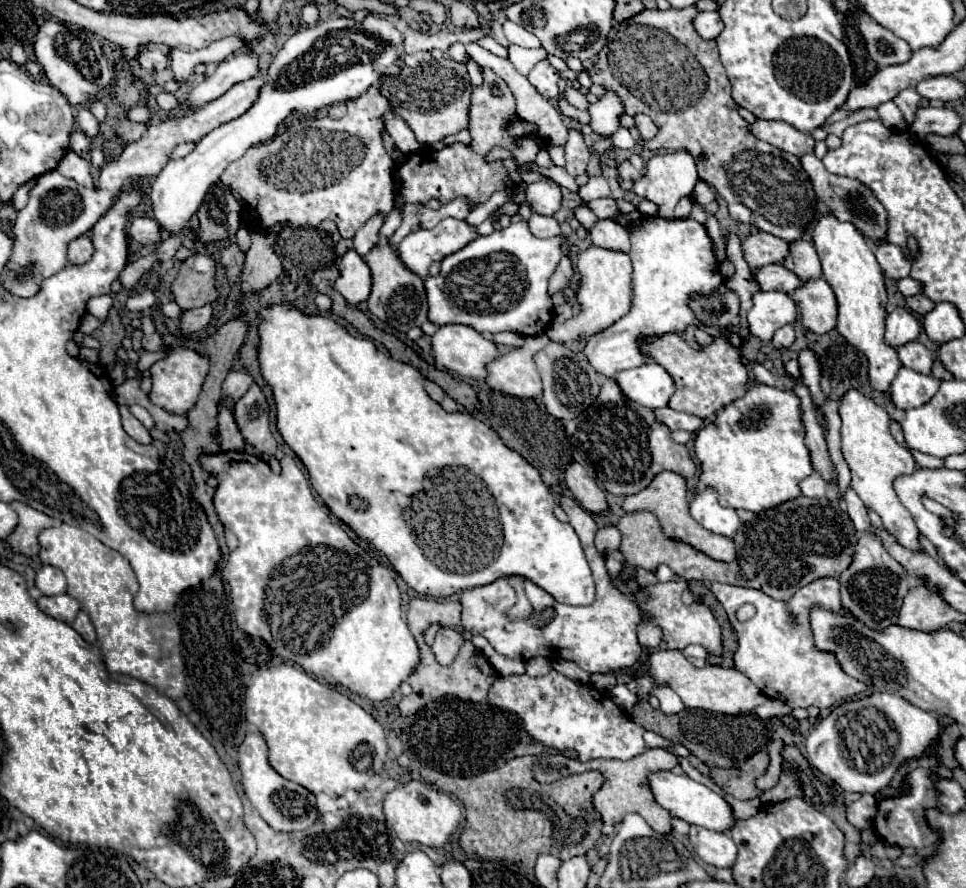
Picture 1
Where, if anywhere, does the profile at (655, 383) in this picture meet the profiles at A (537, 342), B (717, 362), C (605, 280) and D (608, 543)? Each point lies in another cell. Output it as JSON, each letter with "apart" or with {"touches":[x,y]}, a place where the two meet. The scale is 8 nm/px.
{"A":"apart","B":{"touches":[668,374]},"C":"apart","D":"apart"}

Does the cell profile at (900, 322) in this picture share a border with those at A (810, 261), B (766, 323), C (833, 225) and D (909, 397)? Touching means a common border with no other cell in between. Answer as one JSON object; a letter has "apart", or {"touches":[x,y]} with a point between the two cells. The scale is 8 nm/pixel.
{"A":"apart","B":"apart","C":{"touches":[883,335]},"D":"apart"}

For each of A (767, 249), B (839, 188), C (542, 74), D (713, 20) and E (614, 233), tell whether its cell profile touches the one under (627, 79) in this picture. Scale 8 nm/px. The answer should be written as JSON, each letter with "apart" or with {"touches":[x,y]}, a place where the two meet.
{"A":{"touches":[774,235]},"B":{"touches":[808,178]},"C":"apart","D":{"touches":[697,32]},"E":"apart"}

